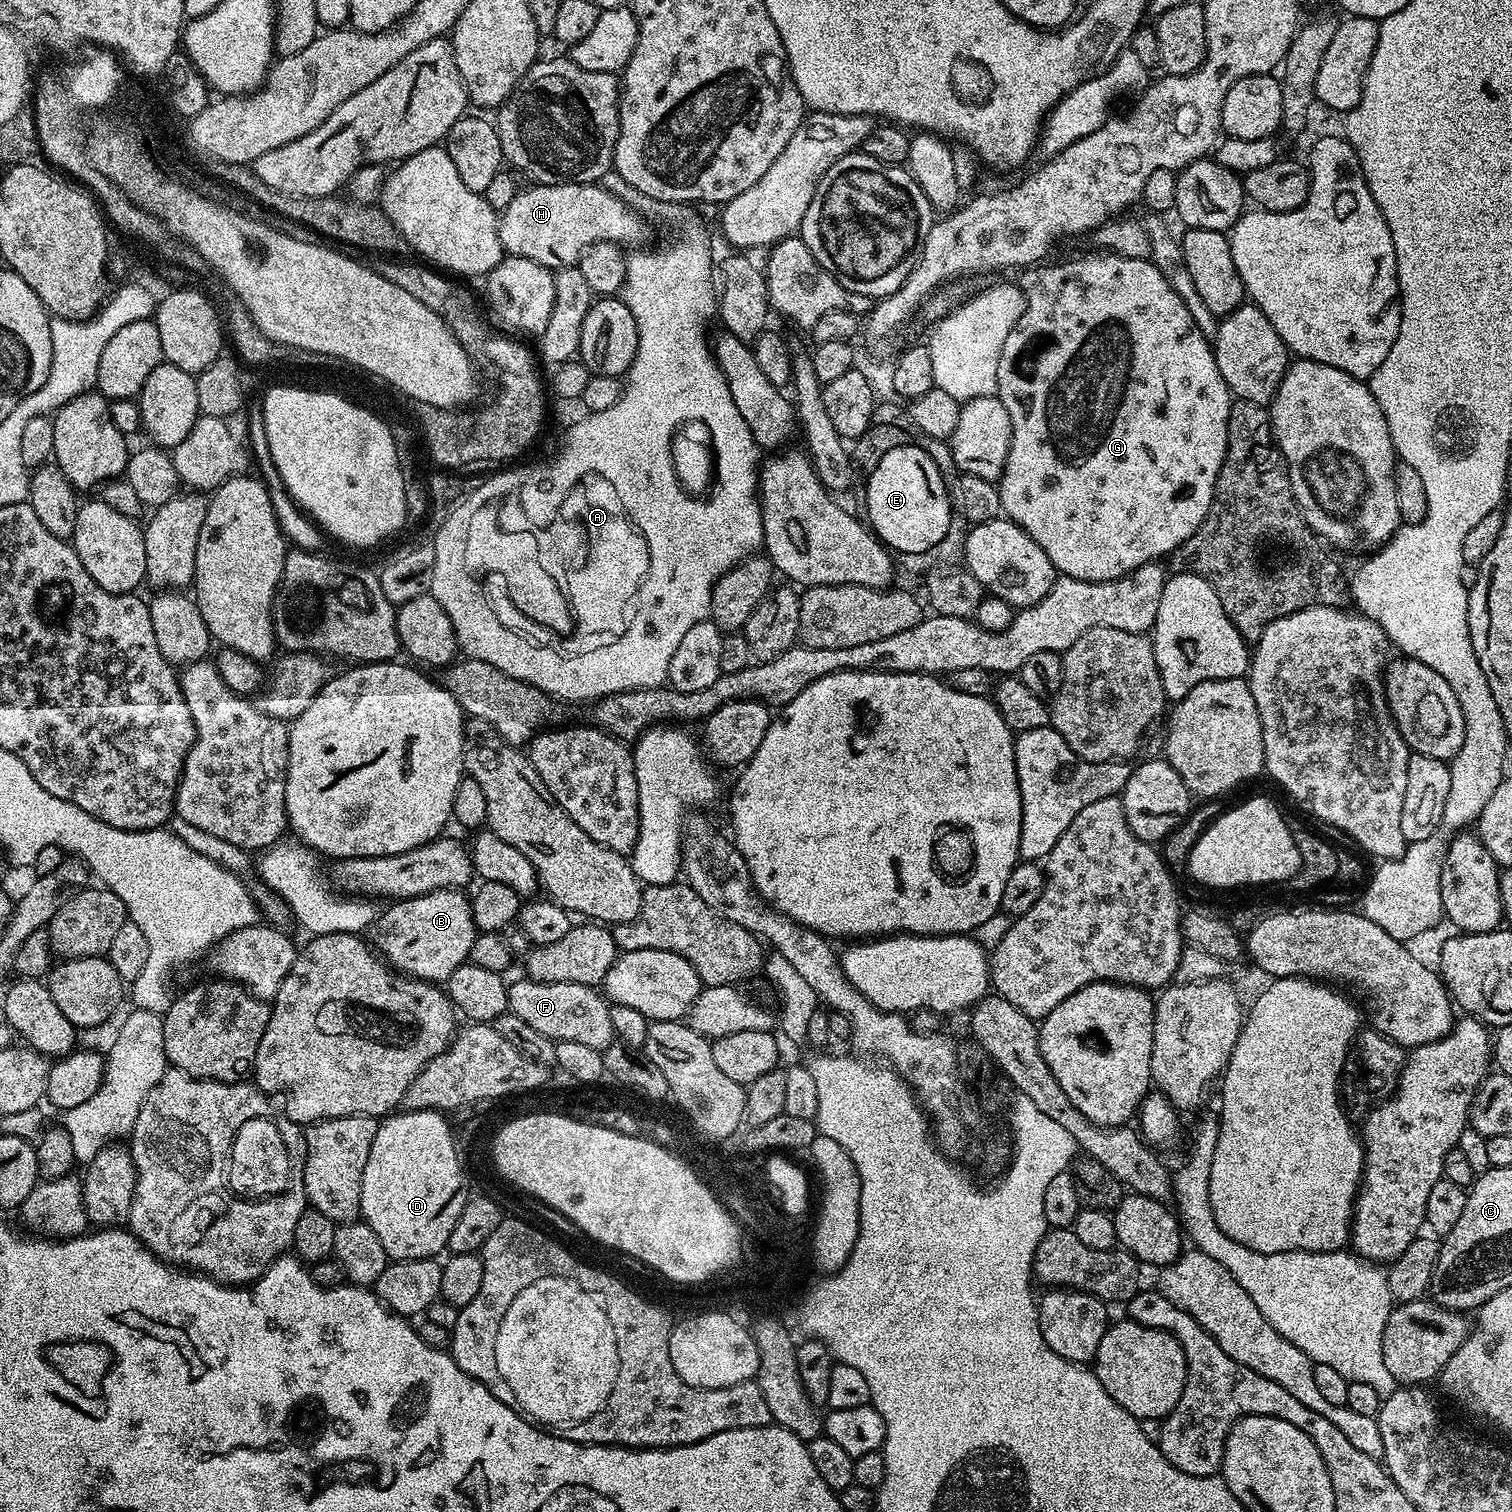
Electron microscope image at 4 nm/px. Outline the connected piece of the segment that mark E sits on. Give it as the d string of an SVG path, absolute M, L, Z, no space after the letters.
M915 442L882 454L882 462L874 466L866 487L867 523L892 552L928 550L945 537L954 513L954 504L951 499L948 501L948 488L944 485L944 476L935 458Z

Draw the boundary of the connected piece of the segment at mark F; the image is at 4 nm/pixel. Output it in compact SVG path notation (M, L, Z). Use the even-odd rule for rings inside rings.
M527 978L512 980L508 985L508 1011L518 1014L538 1034L546 1034L554 1042L582 1042L593 1050L603 1052L616 1040L614 1025L610 1022L610 1004L593 985L574 982L534 982Z

